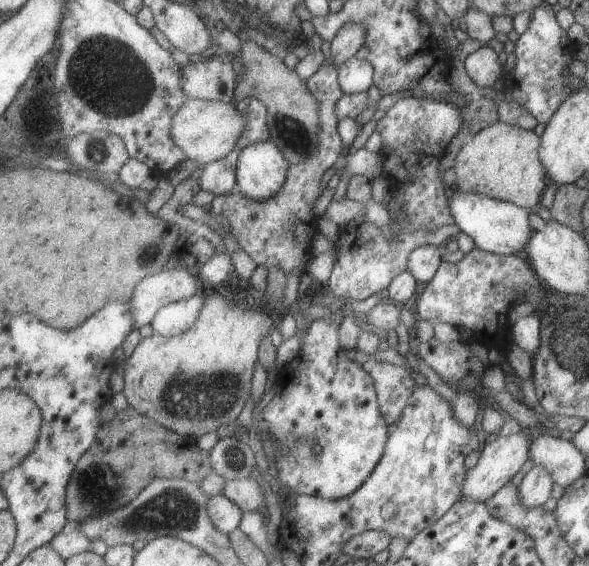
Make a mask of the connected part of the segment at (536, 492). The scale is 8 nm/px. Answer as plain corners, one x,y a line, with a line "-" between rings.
536,464
523,477
519,484
519,500
525,508
539,508
551,498
551,488
553,488
553,479
549,472

